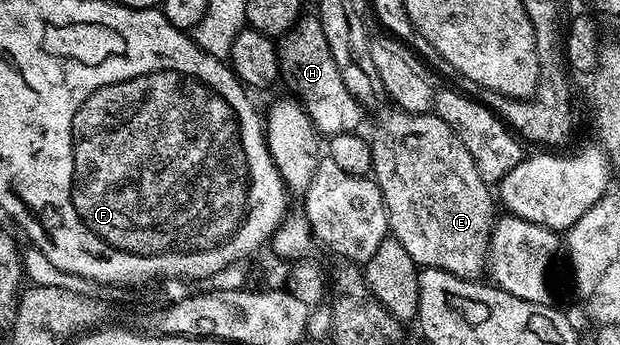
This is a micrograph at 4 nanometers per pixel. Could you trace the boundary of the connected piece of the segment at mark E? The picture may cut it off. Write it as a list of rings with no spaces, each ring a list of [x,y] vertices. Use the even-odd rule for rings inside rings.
[[[393,112],[383,119],[370,146],[374,160],[372,177],[384,195],[390,233],[422,269],[443,269],[465,281],[478,281],[481,273],[485,274],[488,269],[490,235],[496,220],[496,197],[490,194],[493,193],[491,186],[480,179],[480,171],[476,171],[468,147],[460,143],[456,131],[452,131],[444,119],[435,117],[433,112]]]

